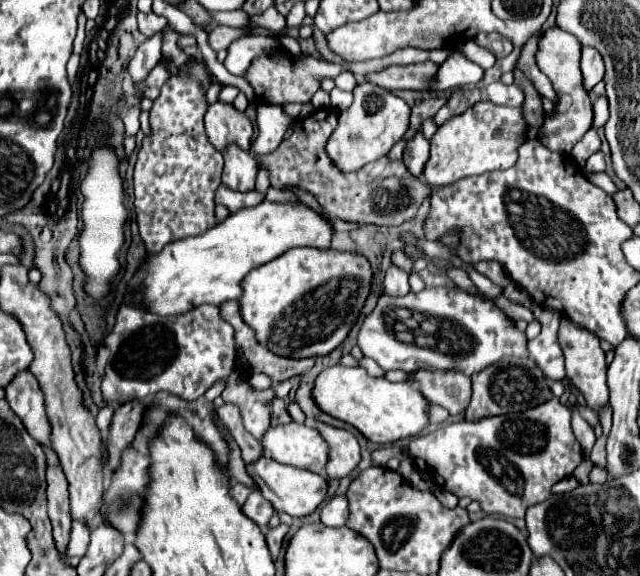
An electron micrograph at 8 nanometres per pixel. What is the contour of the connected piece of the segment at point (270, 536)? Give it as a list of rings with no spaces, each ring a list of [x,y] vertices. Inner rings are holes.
[[[279,525],[279,527],[273,527],[273,529],[265,529],[265,541],[267,541],[267,545],[269,545],[269,551],[271,551],[271,555],[273,557],[277,557],[279,555],[279,549],[281,549],[281,543],[283,543],[283,537],[285,537],[285,533],[289,531],[289,527],[287,525]]]

